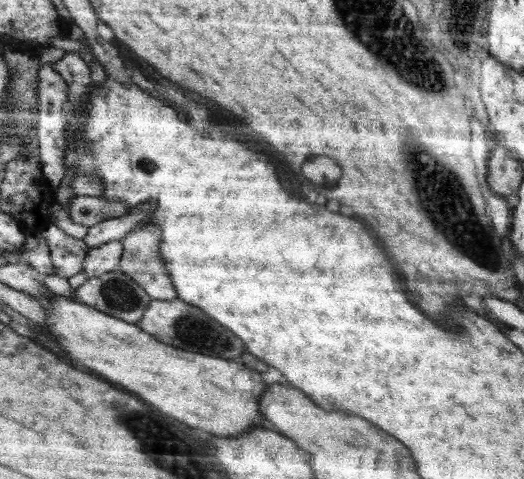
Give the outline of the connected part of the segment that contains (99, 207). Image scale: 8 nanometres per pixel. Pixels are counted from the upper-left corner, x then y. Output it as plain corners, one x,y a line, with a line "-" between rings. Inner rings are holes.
74,196
66,211
74,223
92,227
109,218
124,217
129,207
124,202
110,201
102,196

